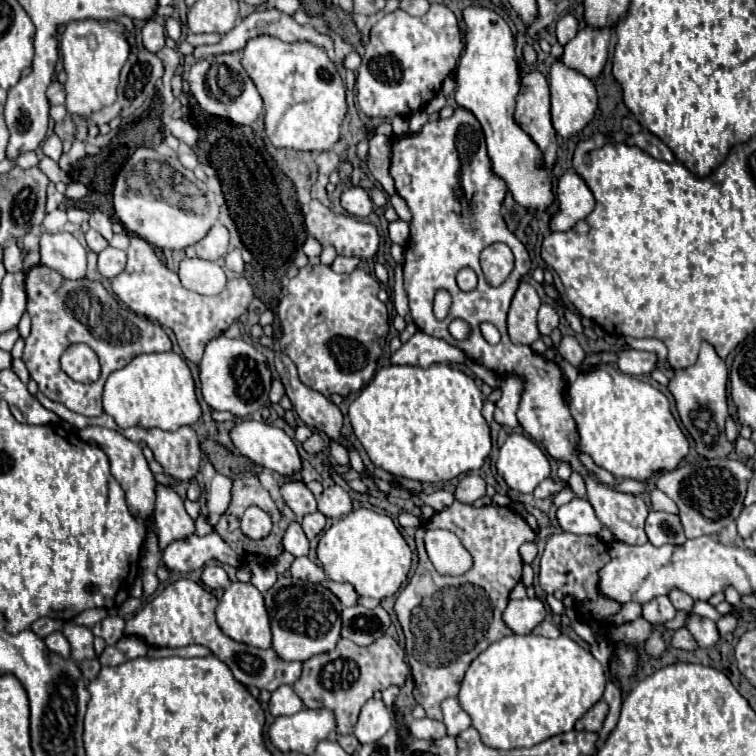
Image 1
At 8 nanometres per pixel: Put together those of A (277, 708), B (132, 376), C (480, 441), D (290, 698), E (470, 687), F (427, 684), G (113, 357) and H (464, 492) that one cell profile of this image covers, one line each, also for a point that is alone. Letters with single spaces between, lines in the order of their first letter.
A D
B
C
E
F
G
H

